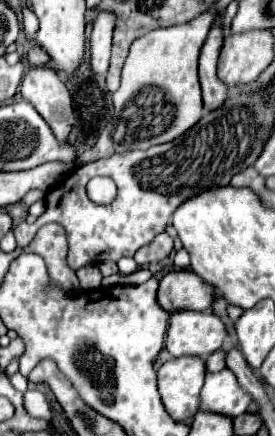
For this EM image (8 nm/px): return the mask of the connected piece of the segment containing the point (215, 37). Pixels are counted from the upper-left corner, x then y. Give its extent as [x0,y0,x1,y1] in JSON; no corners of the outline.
[199,19,229,111]

